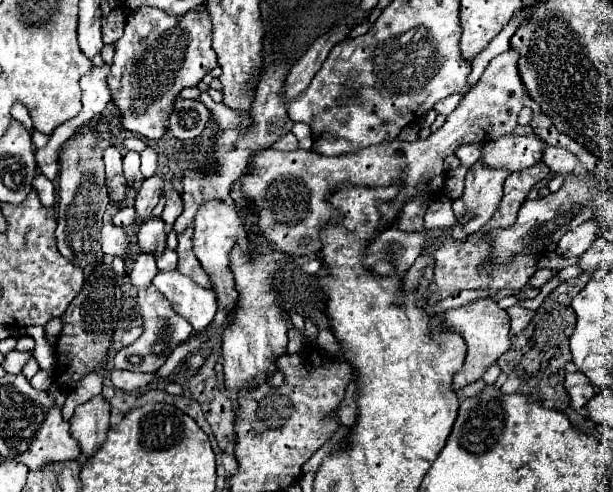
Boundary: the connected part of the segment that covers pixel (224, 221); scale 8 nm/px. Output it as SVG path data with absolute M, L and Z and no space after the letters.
M229 198L227 200L207 200L207 204L203 204L197 210L197 216L193 222L193 252L197 254L205 272L211 276L213 290L217 292L217 300L219 300L221 308L223 306L235 308L237 290L233 284L231 268L229 268L229 252L235 244L243 244L245 240L247 240L247 232L235 210L235 204Z

